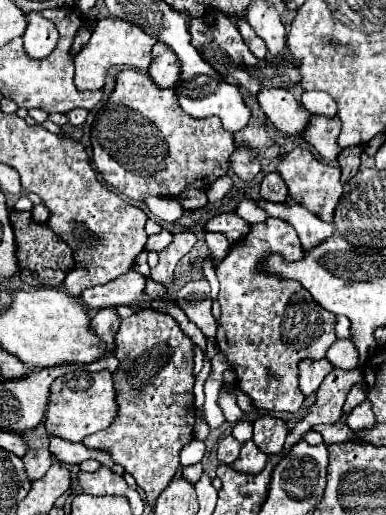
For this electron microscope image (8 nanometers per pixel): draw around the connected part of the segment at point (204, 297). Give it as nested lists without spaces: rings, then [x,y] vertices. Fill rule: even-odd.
[[[206,279],[202,281],[188,281],[176,293],[176,305],[188,315],[192,323],[196,323],[206,339],[214,339],[216,335],[216,319],[212,315],[212,297],[210,285]]]

